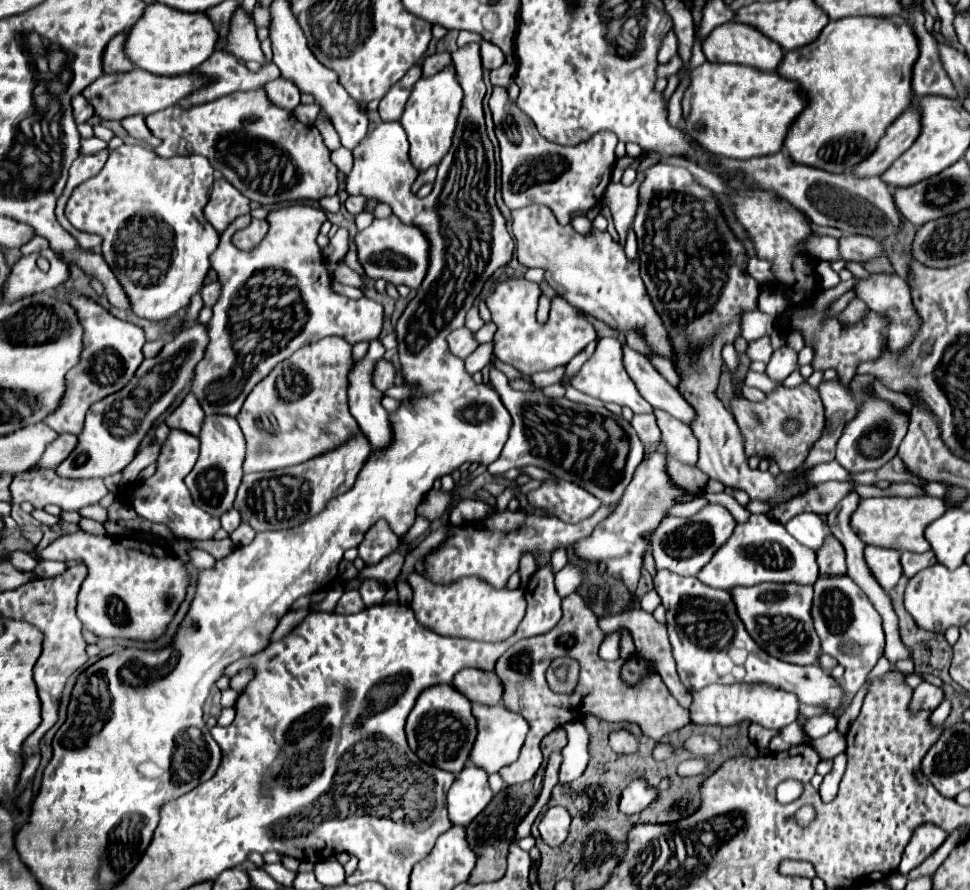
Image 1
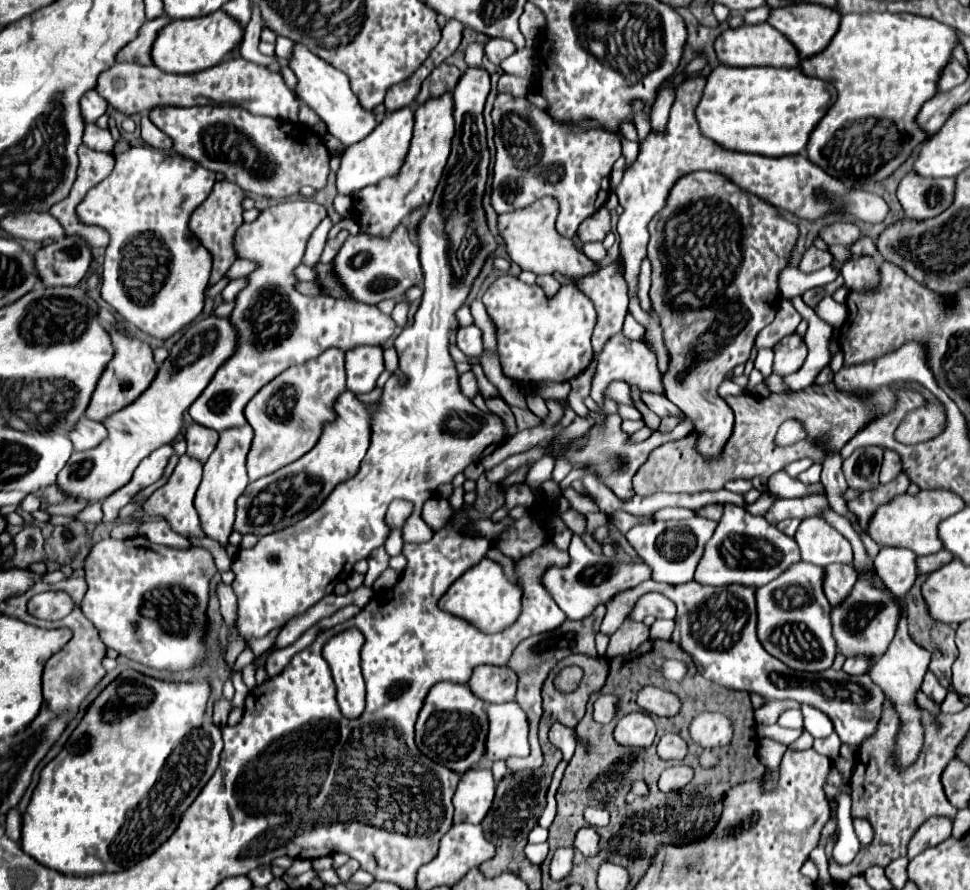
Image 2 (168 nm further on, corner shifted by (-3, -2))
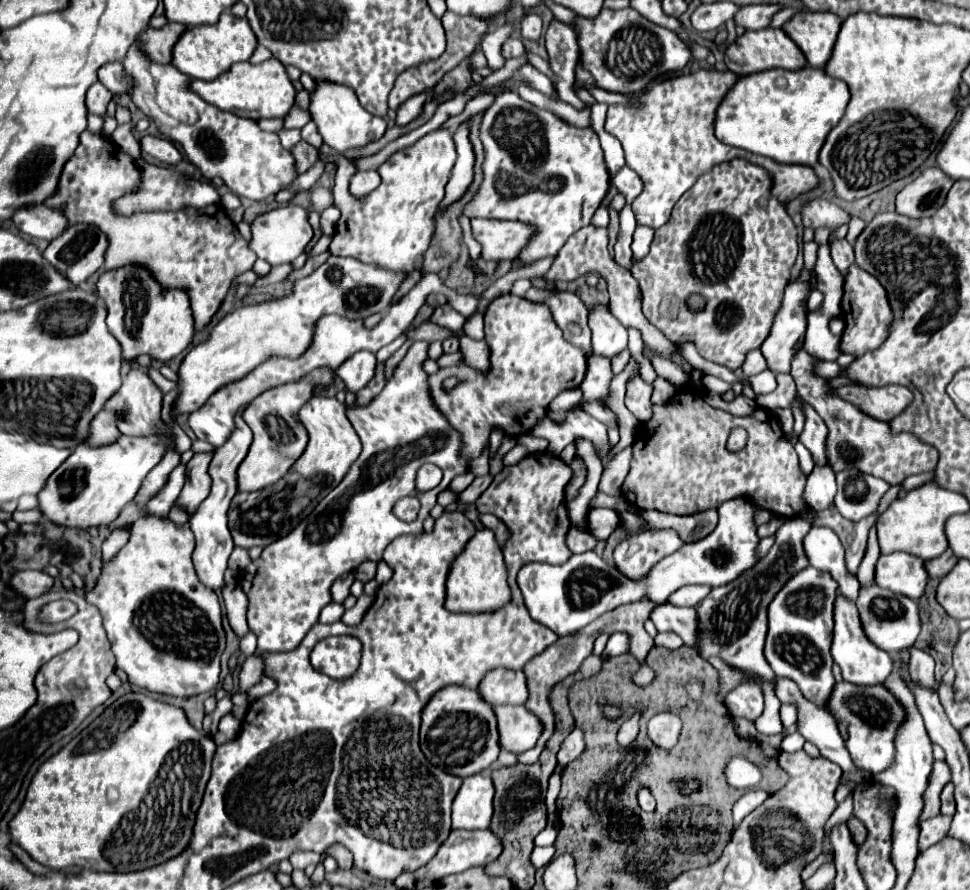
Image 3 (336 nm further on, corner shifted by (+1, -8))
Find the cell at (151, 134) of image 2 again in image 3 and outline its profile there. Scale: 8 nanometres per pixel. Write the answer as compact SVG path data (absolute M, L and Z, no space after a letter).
M144 134L140 138L140 146L142 146L142 152L150 154L152 158L156 158L158 162L164 162L164 164L176 166L182 160L182 154L174 148L174 144L166 138L160 138L160 136Z

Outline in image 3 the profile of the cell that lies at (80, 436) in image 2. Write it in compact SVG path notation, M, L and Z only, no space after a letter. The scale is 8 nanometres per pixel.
M108 410L98 412L90 424L88 442L92 446L102 446L102 444L110 444L118 436L120 436L120 430L116 428L116 412L108 412Z

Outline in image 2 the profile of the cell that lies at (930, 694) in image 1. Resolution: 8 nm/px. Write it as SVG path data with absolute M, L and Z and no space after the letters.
M926 672L924 682L922 682L922 692L924 692L928 698L932 698L936 704L942 704L942 700L944 700L946 694L948 694L948 690L938 684L938 680L936 680L936 676L934 676L932 672Z

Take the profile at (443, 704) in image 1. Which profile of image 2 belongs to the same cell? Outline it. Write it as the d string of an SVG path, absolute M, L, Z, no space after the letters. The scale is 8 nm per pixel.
M440 682L432 686L416 722L416 746L434 762L462 774L484 756L484 740L488 734L488 718L484 702L472 694L466 684Z

